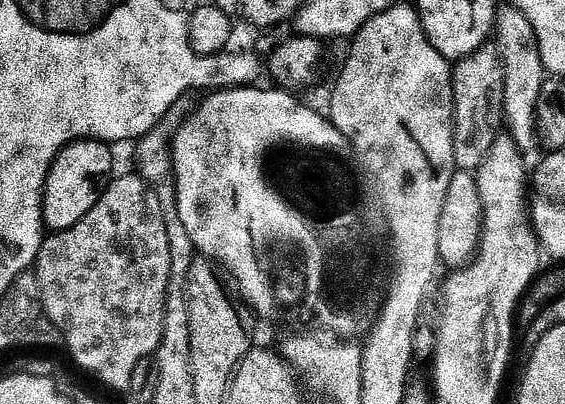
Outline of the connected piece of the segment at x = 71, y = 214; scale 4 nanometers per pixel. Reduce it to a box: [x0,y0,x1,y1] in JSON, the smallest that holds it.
[42,140,115,233]

